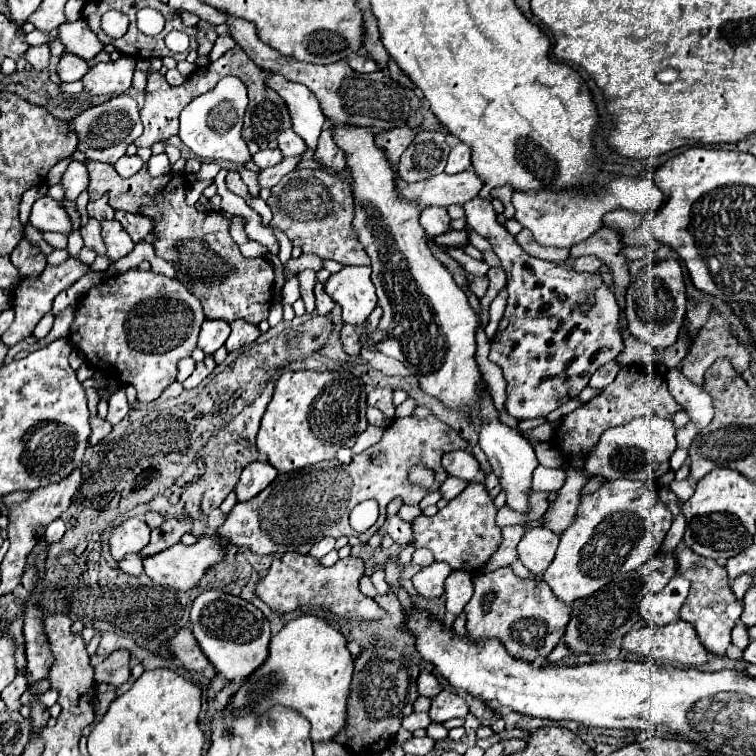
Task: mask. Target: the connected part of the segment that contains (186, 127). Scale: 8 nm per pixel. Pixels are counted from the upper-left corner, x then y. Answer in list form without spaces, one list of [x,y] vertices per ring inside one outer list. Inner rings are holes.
[[[238,77],[220,79],[220,83],[212,91],[200,95],[188,105],[188,109],[182,111],[180,135],[188,137],[180,137],[180,141],[202,159],[230,159],[234,163],[246,163],[250,159],[250,153],[246,141],[240,135],[246,105],[246,85]]]

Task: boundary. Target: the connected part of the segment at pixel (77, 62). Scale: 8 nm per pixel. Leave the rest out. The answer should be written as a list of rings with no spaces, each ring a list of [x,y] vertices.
[[[66,53],[58,63],[58,77],[60,77],[60,81],[66,81],[66,83],[82,79],[86,71],[88,71],[88,63],[84,59],[80,59],[78,55]]]

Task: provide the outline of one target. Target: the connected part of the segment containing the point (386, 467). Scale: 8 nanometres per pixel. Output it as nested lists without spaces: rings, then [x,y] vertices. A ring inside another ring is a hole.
[[[428,415],[424,419],[402,417],[394,419],[380,443],[370,449],[354,455],[350,465],[342,465],[334,461],[322,461],[310,465],[300,471],[278,473],[278,477],[256,497],[236,503],[230,511],[224,525],[218,527],[218,535],[236,545],[248,545],[254,553],[272,555],[272,553],[308,553],[310,547],[322,537],[356,536],[366,543],[372,533],[382,527],[386,519],[386,503],[392,497],[402,497],[406,505],[418,505],[430,491],[438,491],[448,478],[442,469],[440,459],[444,453],[452,449],[468,449],[468,441],[464,441],[450,425],[440,421],[436,415]],[[424,463],[435,472],[435,482],[430,491],[420,491],[412,487],[406,479],[406,473],[412,465]],[[364,499],[376,499],[380,505],[380,517],[368,531],[356,533],[348,523],[348,515],[356,503]]]

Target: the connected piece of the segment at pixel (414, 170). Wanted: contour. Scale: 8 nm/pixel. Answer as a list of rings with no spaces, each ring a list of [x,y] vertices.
[[[442,131],[418,133],[410,143],[410,147],[400,157],[398,175],[406,183],[434,177],[444,171],[448,153],[450,153],[450,147]]]

